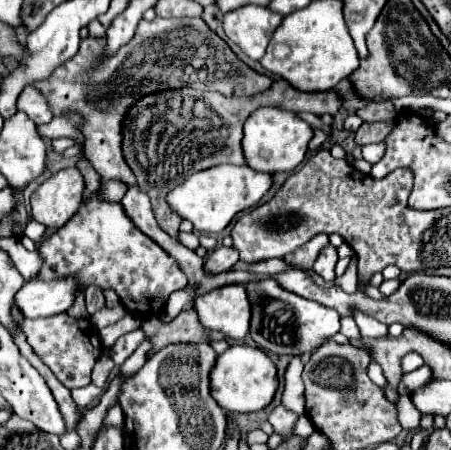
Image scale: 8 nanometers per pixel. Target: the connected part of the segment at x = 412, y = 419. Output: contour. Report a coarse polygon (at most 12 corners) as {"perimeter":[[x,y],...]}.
{"perimeter":[[400,395],[400,425],[414,431],[420,427],[420,411],[408,395]]}

